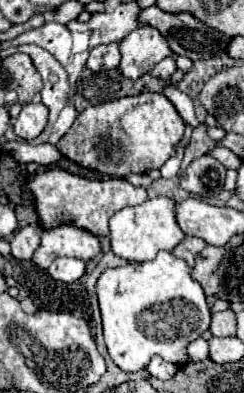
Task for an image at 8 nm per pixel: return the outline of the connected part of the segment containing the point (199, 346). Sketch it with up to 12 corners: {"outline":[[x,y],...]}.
{"outline":[[198,338],[188,344],[190,360],[194,362],[208,358],[208,342]]}

